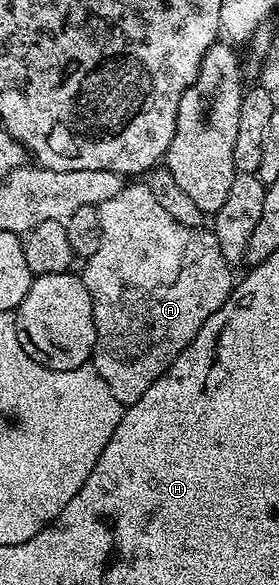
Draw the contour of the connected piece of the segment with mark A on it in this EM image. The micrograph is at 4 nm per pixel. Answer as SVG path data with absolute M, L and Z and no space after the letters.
M146 184L125 185L118 196L110 196L98 209L102 241L98 244L98 252L86 259L82 269L94 308L96 329L90 364L98 376L106 380L106 388L110 388L114 400L127 408L142 400L142 392L170 368L190 340L198 336L198 328L226 304L234 285L233 267L226 256L222 256L222 248L218 248L218 240L211 229L180 224L154 200L154 192Z

